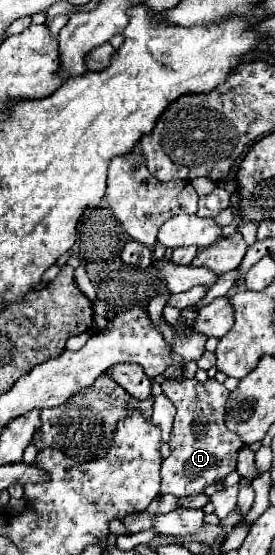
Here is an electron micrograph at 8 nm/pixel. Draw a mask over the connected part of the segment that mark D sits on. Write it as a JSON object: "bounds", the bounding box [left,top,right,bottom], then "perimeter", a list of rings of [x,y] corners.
{"bounds":[161,378,243,498],"perimeter":[[[169,378],[161,388],[177,408],[169,440],[171,454],[161,464],[161,494],[173,494],[177,498],[201,494],[209,484],[225,478],[237,468],[237,454],[243,448],[243,440],[225,426],[225,404],[231,392],[215,378],[207,382],[195,378]]]}

